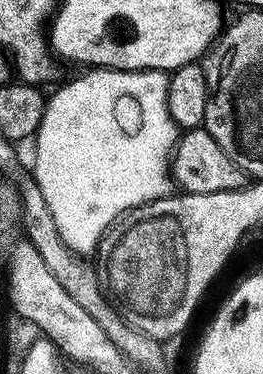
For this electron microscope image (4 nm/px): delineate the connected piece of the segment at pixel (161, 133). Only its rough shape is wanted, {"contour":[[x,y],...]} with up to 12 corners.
{"contour":[[92,69],[47,100],[34,182],[95,256],[173,194],[162,71]]}

